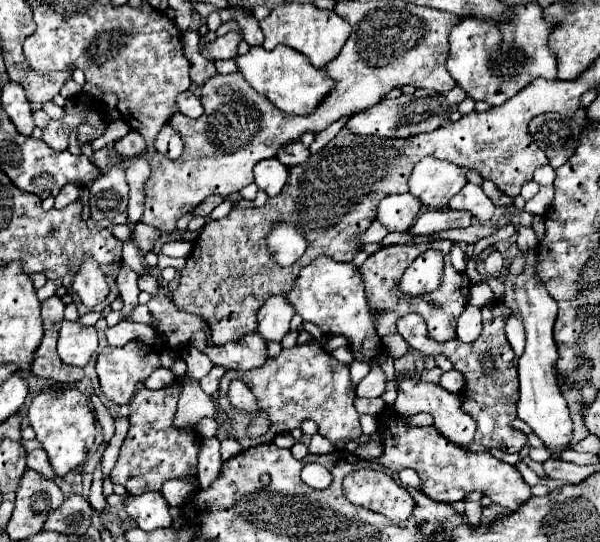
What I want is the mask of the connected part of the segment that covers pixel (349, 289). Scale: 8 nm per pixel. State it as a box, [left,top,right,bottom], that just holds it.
[286,255,386,397]

